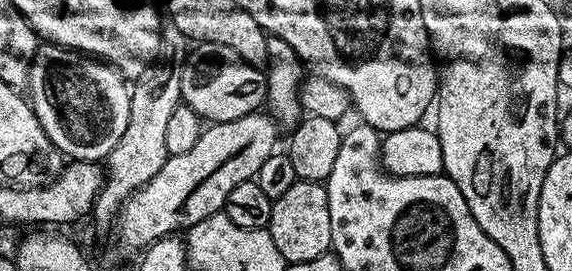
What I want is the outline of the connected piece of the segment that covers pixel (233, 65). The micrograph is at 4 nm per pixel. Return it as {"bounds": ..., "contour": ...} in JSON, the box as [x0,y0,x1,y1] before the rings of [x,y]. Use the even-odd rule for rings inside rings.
{"bounds":[182,44,266,124],"contour":[[[203,44],[189,49],[182,65],[182,103],[210,124],[232,122],[259,111],[266,102],[266,74],[262,68],[244,62],[228,46]]]}

